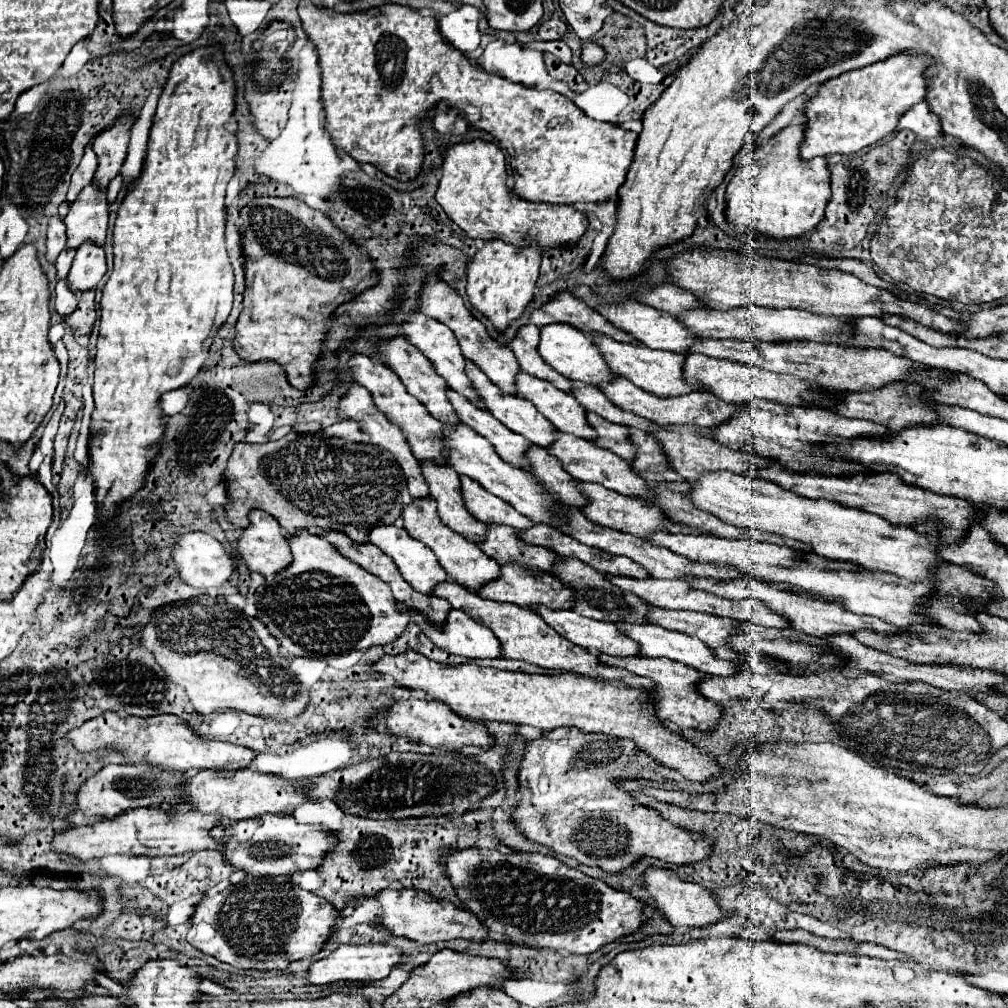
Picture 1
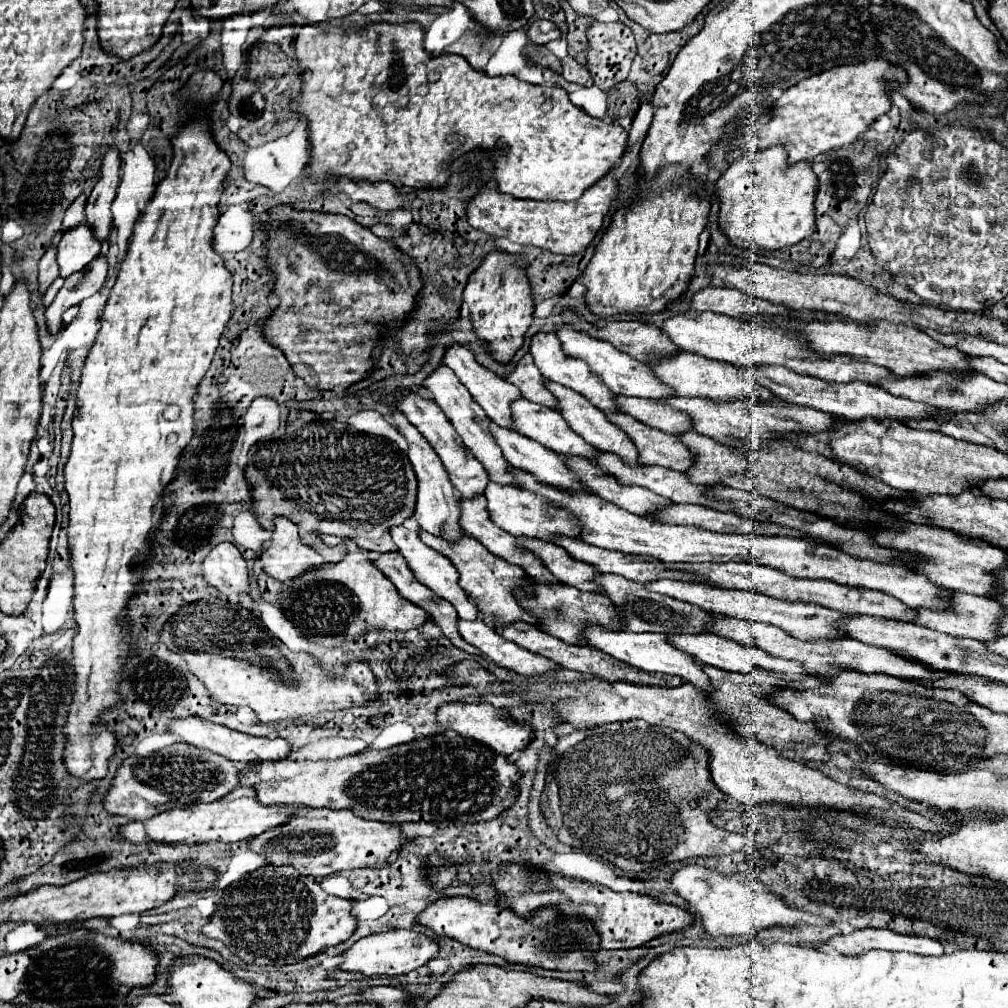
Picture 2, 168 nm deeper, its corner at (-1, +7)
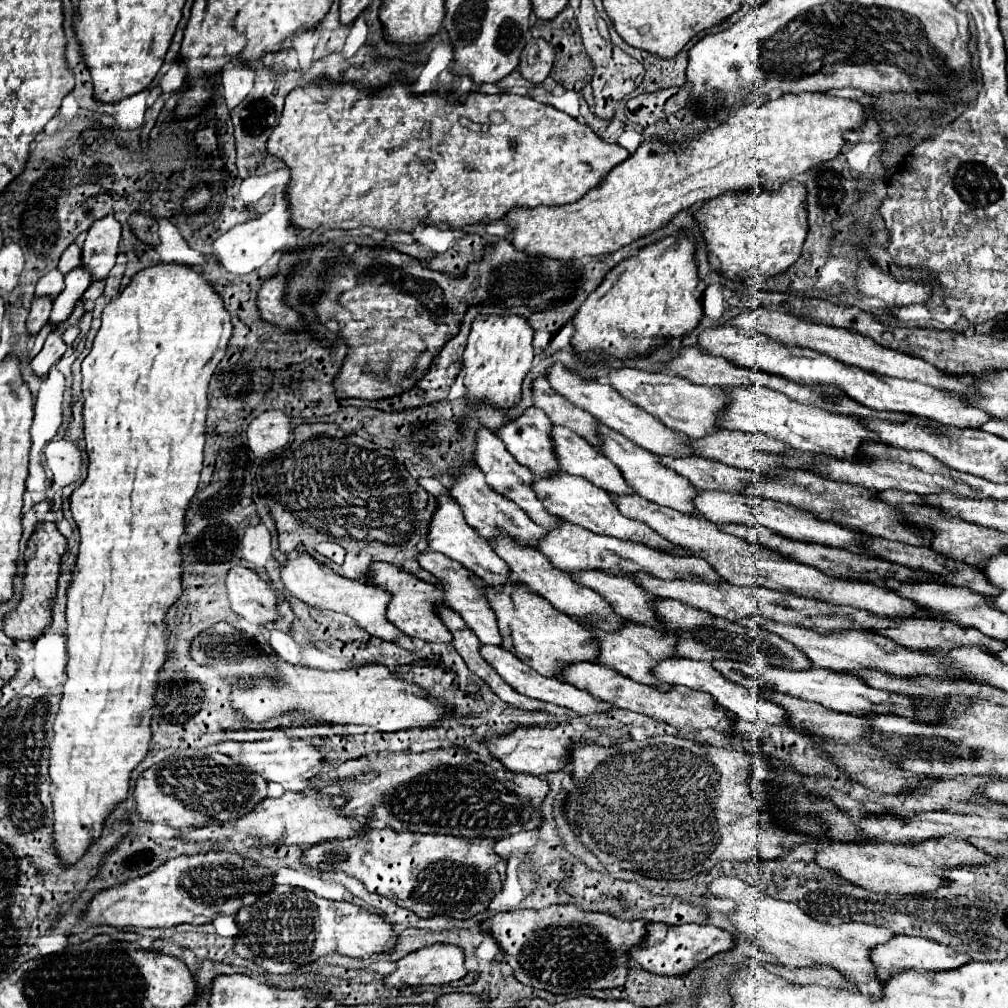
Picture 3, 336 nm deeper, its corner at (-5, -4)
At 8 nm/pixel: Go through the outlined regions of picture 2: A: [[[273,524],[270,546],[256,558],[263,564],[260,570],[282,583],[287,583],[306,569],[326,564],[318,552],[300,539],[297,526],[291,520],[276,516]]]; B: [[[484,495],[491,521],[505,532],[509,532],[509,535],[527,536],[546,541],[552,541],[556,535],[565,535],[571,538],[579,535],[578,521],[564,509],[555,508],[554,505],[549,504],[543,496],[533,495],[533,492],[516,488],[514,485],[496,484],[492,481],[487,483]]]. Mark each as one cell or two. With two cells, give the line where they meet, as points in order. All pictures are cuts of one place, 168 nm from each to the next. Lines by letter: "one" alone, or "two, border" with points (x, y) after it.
A: one
B: one

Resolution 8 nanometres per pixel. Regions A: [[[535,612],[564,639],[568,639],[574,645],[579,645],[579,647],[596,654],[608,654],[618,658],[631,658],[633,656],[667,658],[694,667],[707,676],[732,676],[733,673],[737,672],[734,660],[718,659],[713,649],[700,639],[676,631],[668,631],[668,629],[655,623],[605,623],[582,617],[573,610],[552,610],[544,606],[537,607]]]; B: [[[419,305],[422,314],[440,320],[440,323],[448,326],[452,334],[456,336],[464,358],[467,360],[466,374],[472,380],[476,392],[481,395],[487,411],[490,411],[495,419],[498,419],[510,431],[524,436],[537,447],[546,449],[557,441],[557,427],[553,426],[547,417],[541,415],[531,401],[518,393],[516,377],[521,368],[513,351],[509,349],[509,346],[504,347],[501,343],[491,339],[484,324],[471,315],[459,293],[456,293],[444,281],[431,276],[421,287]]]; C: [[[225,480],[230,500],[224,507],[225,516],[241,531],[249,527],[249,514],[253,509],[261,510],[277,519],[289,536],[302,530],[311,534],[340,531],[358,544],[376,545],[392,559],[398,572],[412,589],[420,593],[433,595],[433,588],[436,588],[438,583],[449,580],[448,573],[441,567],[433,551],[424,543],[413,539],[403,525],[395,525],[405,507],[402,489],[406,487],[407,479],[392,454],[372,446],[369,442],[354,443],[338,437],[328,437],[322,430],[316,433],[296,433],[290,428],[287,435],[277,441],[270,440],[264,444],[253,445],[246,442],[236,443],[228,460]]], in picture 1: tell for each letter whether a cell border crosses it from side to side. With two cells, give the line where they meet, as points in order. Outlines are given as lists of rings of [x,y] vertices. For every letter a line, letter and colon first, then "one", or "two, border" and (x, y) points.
A: two, border (614, 624), (635, 642), (639, 647), (641, 655)
B: two, border (467, 360), (470, 360), (502, 390), (519, 396)
C: two, border (394, 524), (374, 526), (368, 532), (369, 542)

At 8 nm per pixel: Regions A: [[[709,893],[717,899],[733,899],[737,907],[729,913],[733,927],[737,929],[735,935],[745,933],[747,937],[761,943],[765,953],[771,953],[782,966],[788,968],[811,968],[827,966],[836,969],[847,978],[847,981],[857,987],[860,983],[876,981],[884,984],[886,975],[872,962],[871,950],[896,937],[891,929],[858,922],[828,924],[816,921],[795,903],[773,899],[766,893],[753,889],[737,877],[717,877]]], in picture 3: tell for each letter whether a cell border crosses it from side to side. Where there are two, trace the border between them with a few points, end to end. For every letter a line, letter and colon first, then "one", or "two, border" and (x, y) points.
A: one

